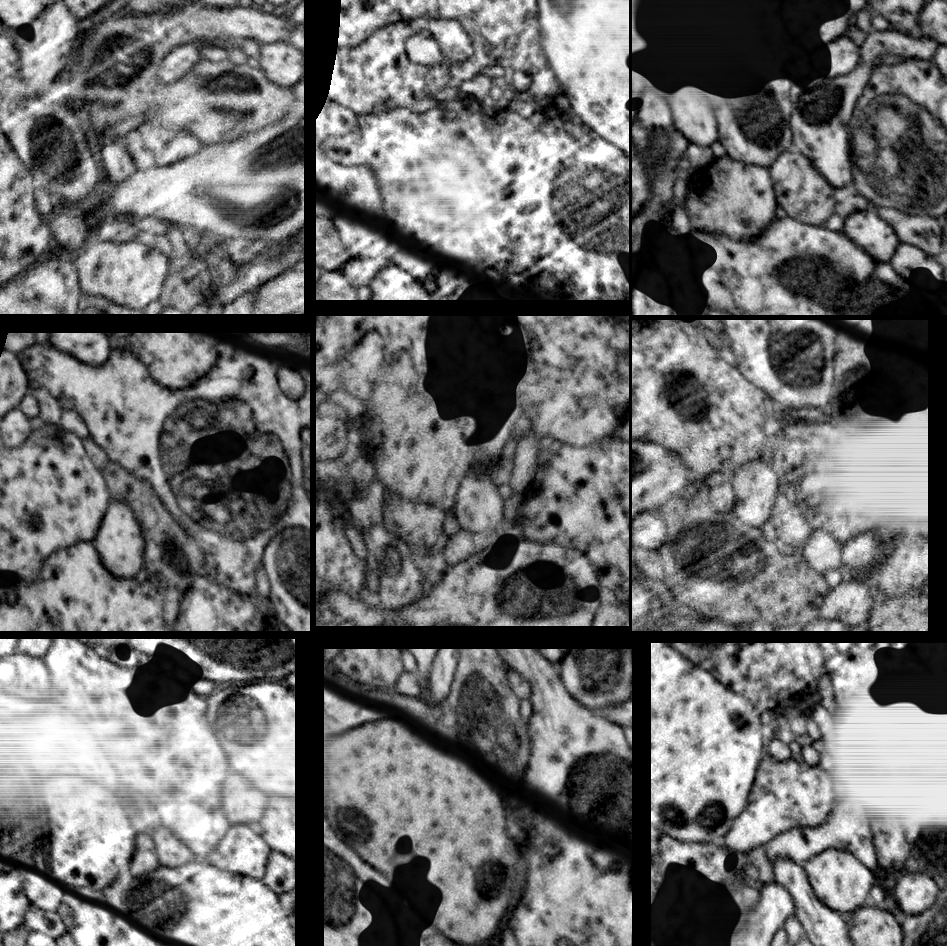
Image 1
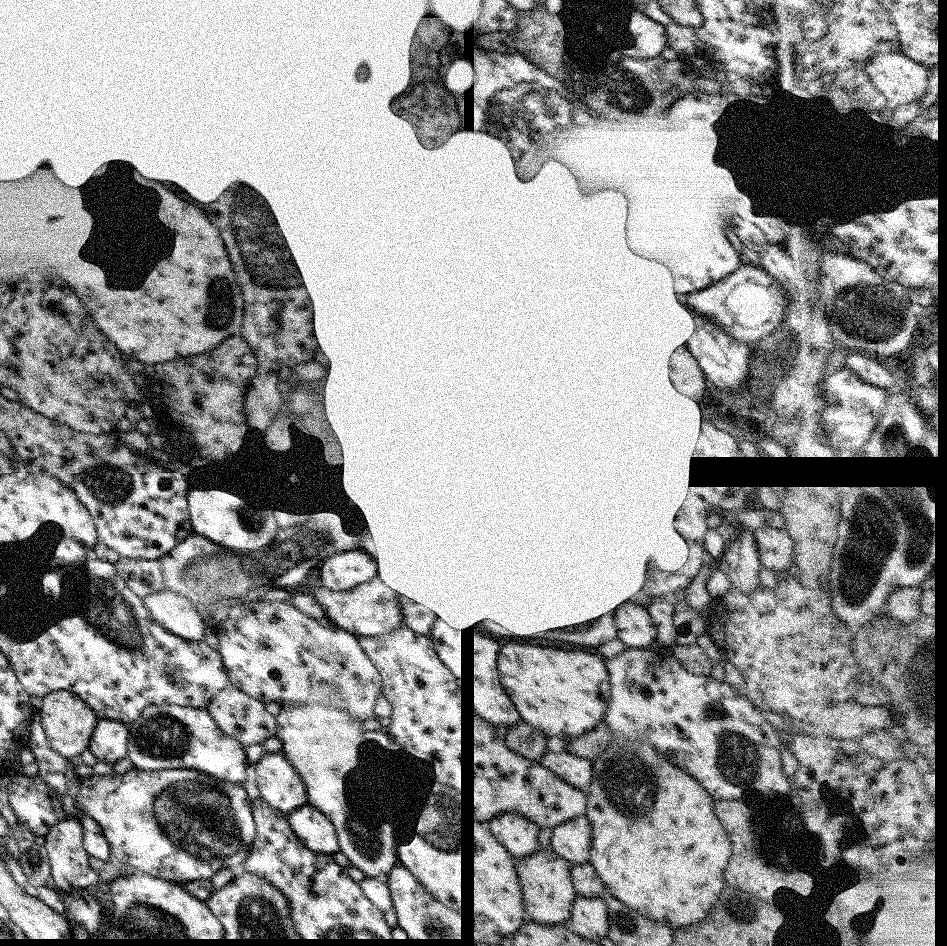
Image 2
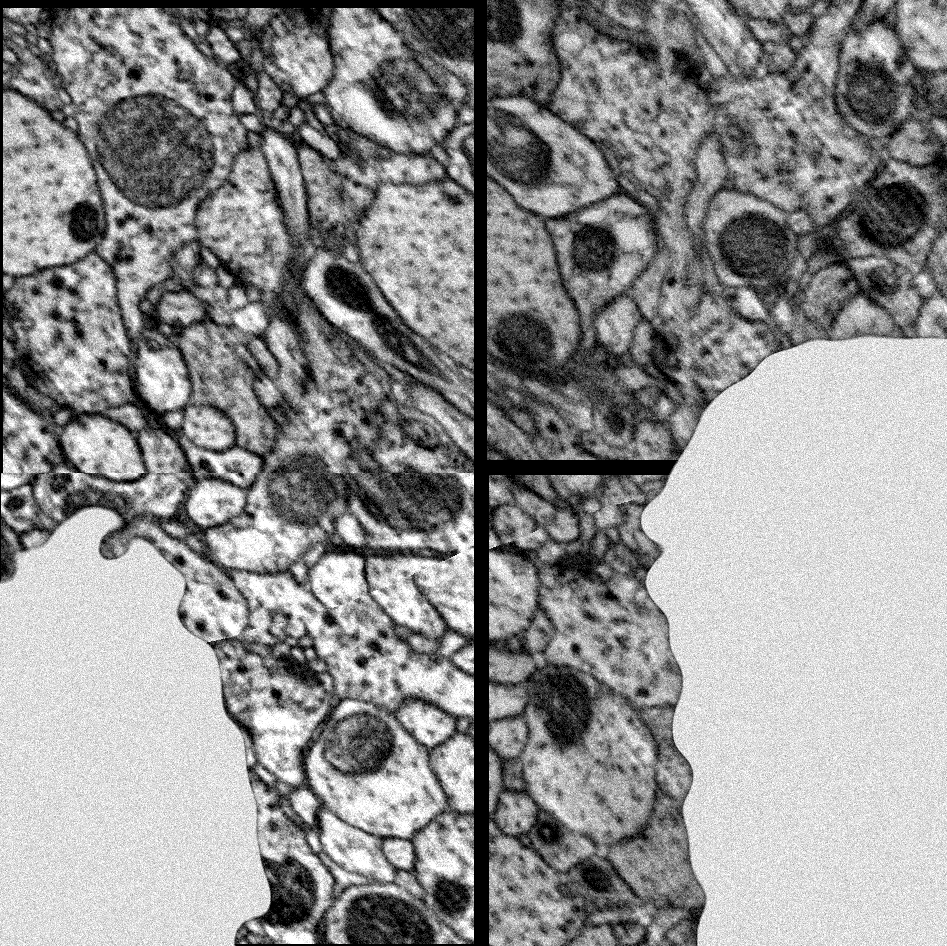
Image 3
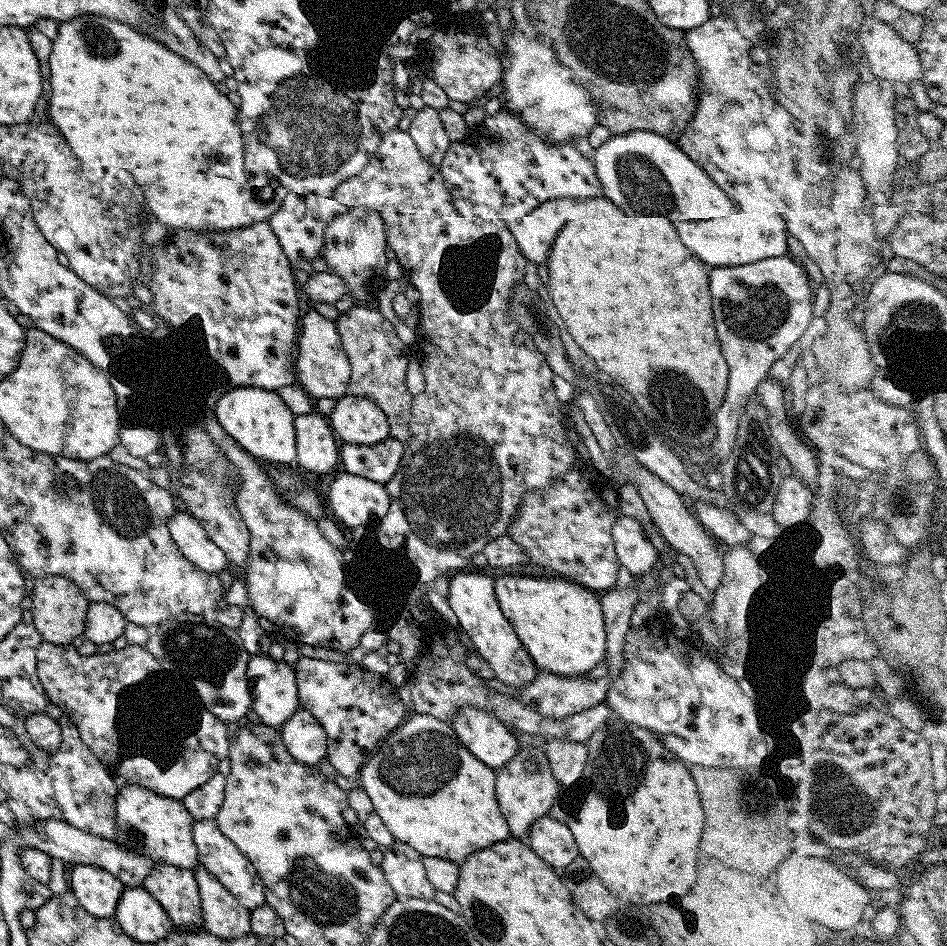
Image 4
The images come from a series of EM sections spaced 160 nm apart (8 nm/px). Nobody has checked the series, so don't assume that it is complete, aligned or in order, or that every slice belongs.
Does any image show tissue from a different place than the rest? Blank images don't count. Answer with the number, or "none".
none

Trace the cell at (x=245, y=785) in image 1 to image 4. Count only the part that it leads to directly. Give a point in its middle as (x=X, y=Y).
(x=491, y=740)

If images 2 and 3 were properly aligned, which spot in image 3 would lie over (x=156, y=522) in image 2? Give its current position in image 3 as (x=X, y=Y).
(x=26, y=466)

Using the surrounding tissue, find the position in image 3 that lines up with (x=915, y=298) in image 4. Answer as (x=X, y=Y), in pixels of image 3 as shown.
(x=753, y=219)

